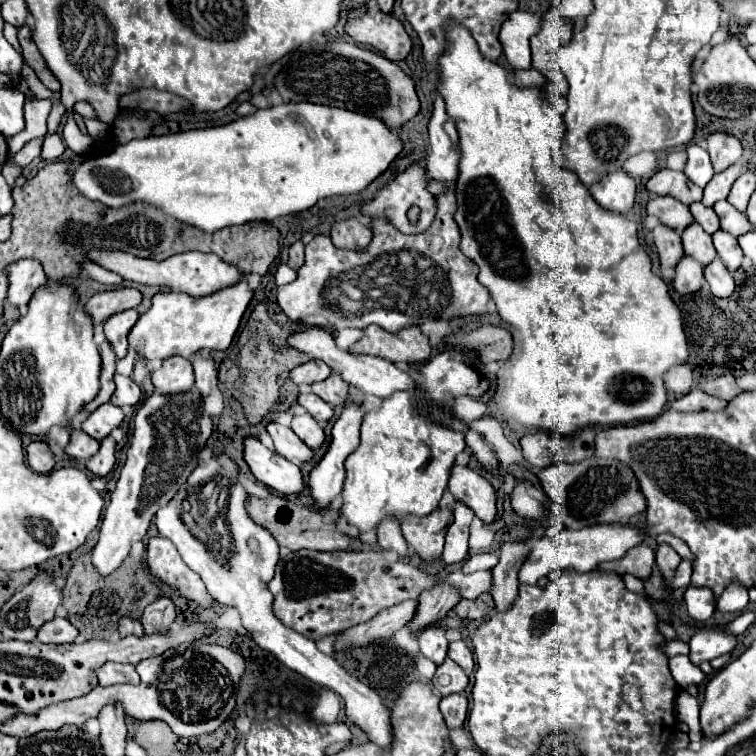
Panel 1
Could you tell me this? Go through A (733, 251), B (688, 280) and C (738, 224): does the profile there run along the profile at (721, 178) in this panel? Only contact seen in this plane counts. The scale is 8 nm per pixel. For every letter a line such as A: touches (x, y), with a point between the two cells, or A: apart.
A: apart
B: apart
C: touches (719, 200)

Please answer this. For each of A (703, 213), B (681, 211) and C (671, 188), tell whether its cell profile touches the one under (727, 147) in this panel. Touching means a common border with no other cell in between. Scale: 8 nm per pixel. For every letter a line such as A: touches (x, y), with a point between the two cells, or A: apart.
A: apart
B: apart
C: apart

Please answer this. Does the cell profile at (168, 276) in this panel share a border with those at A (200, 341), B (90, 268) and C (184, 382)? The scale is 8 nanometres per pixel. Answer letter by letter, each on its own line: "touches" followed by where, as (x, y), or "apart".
A: touches (202, 296)
B: touches (106, 269)
C: apart

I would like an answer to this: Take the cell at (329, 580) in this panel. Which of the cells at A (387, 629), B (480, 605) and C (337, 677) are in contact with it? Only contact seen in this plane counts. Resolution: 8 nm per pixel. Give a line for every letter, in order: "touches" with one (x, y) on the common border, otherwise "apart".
A: touches (377, 615)
B: touches (475, 598)
C: touches (275, 613)

